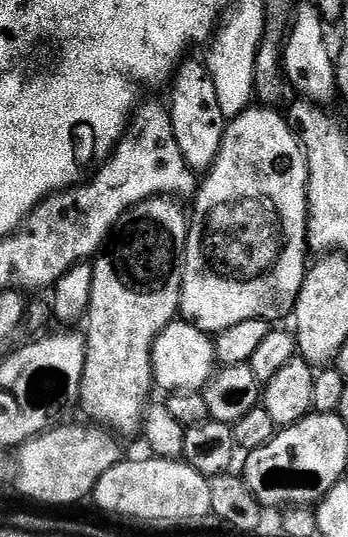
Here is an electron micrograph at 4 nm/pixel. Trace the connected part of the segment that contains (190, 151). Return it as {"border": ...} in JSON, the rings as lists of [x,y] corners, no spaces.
{"border":[[[186,62],[177,69],[172,80],[172,102],[169,102],[168,109],[174,136],[187,166],[196,174],[204,174],[215,162],[227,121],[217,104],[211,79],[207,78],[203,65],[198,64]]]}

